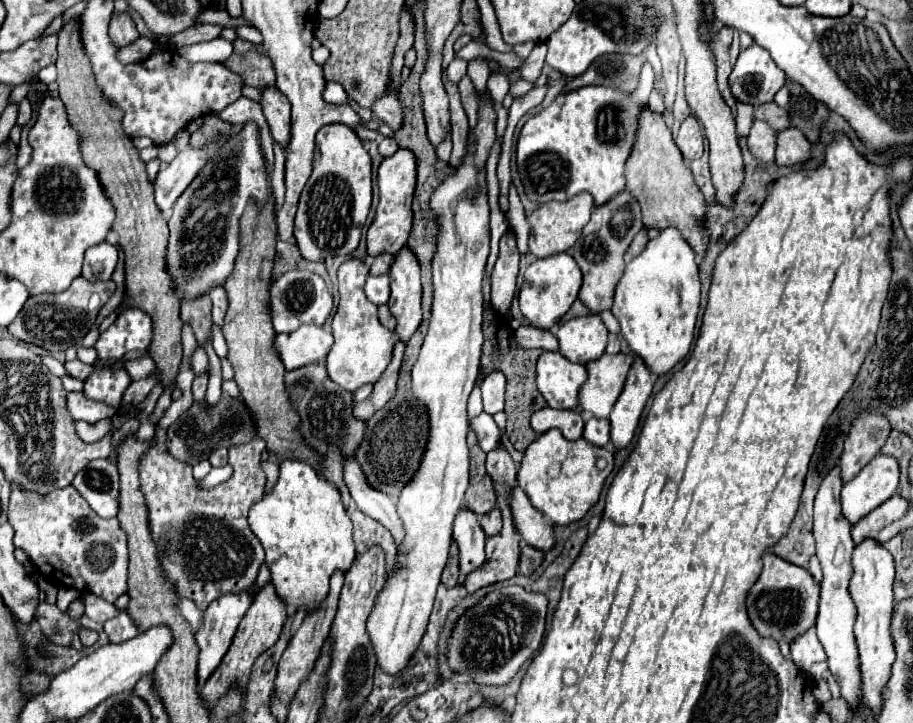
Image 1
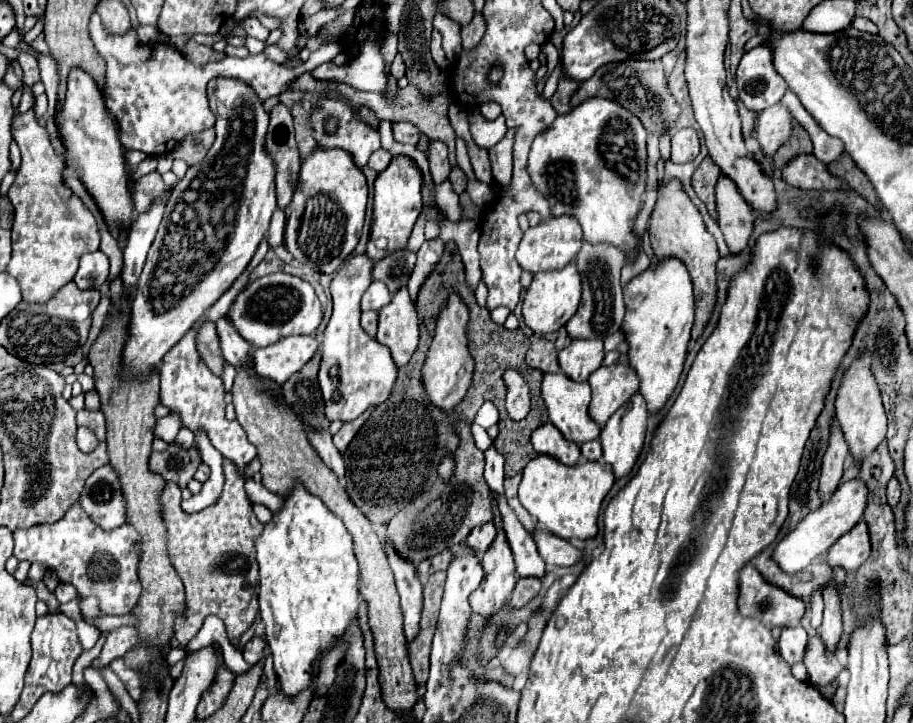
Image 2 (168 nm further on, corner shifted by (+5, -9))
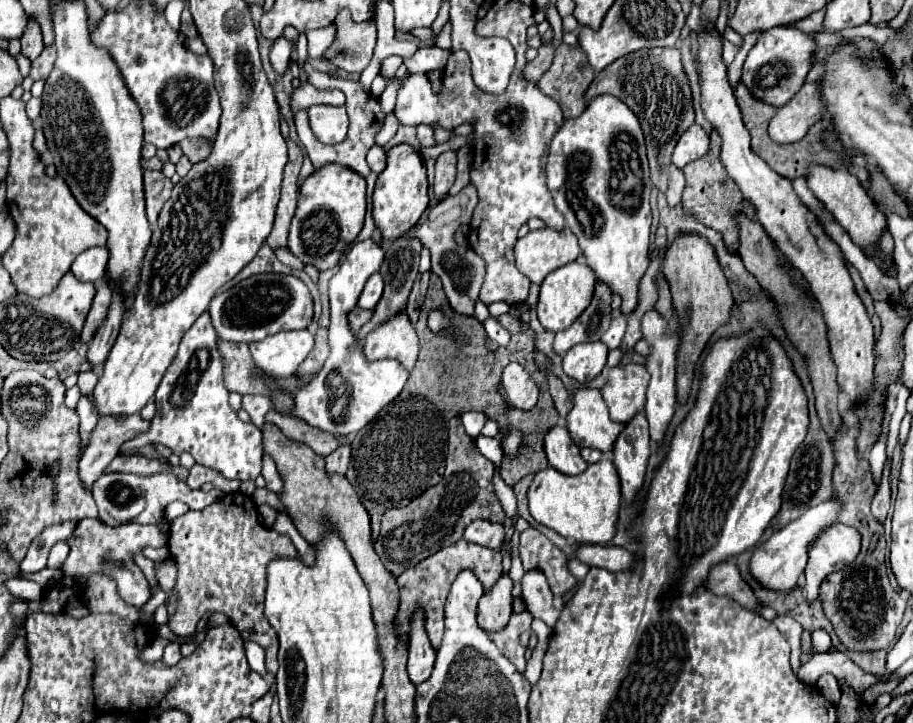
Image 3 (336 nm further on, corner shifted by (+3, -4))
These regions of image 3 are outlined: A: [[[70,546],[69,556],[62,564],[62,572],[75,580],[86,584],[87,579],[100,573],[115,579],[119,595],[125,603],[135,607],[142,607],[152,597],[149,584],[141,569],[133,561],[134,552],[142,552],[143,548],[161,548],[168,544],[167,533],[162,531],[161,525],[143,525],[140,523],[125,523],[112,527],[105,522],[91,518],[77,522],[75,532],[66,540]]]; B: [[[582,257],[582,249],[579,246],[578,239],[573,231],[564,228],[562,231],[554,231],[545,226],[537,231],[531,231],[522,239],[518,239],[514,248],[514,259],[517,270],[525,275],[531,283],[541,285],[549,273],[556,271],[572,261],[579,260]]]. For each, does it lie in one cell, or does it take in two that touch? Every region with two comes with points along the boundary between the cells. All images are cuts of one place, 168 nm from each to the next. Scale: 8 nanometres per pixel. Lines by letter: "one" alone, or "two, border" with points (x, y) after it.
A: one
B: one

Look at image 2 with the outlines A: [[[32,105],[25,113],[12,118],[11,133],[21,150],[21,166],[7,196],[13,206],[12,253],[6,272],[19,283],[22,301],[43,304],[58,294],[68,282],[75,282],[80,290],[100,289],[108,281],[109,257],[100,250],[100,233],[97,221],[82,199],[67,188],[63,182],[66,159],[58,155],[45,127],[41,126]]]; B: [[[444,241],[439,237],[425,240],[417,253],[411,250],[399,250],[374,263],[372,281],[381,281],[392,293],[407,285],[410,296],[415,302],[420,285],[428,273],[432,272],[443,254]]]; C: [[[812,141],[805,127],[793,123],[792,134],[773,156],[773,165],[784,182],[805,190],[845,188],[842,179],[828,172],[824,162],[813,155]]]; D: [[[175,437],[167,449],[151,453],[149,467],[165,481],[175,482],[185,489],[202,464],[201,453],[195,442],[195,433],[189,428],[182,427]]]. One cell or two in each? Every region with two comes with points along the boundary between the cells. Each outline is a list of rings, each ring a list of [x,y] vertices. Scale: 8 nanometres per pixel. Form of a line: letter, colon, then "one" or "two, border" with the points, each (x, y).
A: two, border (99, 250), (85, 252), (80, 257), (76, 272), (72, 277), (73, 280)
B: two, border (416, 253), (414, 266), (406, 284)
C: two, border (811, 153), (798, 153), (778, 171)
D: two, border (174, 441), (185, 448), (198, 447)

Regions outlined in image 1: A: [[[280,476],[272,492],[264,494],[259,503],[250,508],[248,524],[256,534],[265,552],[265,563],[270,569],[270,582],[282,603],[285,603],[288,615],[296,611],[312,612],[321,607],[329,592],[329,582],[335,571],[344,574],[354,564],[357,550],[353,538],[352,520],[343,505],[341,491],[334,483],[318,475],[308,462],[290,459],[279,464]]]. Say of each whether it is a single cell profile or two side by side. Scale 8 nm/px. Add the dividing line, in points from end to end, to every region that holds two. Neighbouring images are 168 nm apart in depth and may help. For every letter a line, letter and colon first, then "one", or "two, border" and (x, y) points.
A: one

